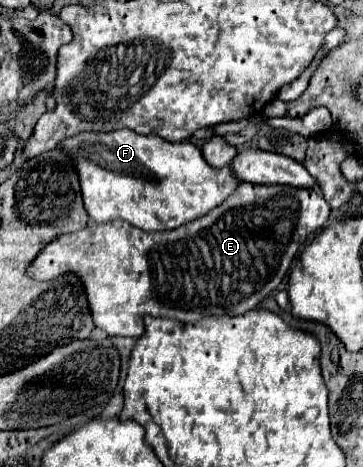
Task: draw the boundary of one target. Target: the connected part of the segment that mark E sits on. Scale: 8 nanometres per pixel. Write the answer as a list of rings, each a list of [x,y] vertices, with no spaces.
[[[240,182],[236,192],[220,206],[176,230],[148,234],[124,220],[112,220],[106,224],[90,222],[78,232],[62,234],[36,256],[28,266],[28,274],[36,280],[52,280],[64,272],[78,274],[88,294],[94,324],[110,336],[140,338],[144,334],[144,316],[196,322],[204,316],[240,316],[254,310],[278,288],[308,232],[320,228],[328,214],[330,206],[316,190]]]

